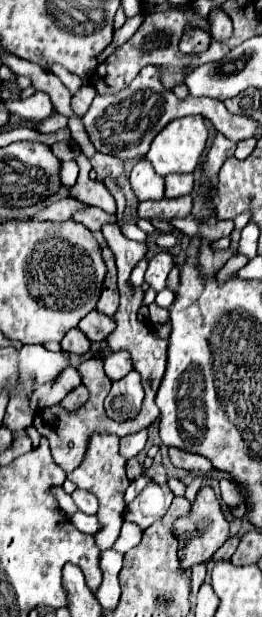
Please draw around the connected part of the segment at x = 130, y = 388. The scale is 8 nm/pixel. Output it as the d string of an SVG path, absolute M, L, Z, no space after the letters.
M130 371L124 379L114 381L112 389L104 401L106 415L114 421L128 421L140 413L140 405L144 399L144 389L140 383L140 375Z

